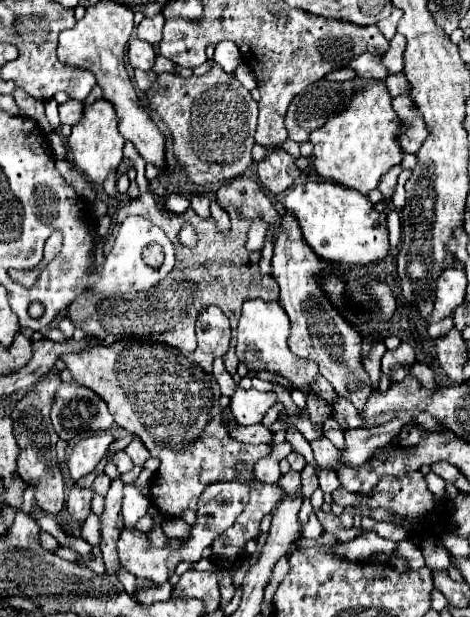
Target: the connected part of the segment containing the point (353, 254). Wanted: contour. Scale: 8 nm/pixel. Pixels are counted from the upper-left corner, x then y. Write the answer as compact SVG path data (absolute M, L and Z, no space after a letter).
M332 181L300 183L286 191L284 207L298 221L306 243L322 259L366 265L370 261L380 261L390 253L386 217L354 189L346 189Z

